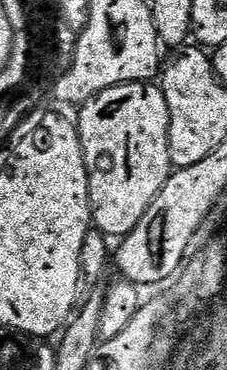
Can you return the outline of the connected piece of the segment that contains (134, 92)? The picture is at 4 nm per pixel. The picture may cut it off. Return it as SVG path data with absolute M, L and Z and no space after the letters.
M152 81L123 83L87 100L79 111L78 130L88 170L92 222L95 230L103 231L105 236L123 237L142 221L174 170L166 97Z

